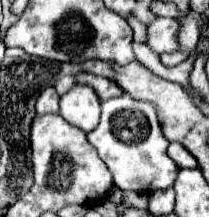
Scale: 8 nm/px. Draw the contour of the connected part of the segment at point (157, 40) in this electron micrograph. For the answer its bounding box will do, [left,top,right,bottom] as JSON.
[147,17,179,53]

